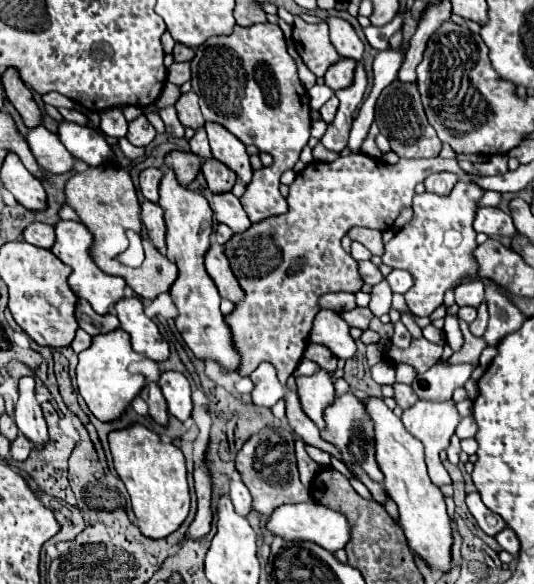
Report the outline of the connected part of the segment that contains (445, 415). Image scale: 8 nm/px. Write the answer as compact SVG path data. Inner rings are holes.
M419 400L415 406L411 406L409 410L403 412L403 424L405 424L407 432L413 434L417 440L421 440L423 446L425 446L427 470L429 470L431 482L435 486L439 486L439 488L445 486L445 484L451 484L451 478L449 478L447 470L443 468L443 464L439 460L439 452L449 448L451 434L455 432L459 420L461 420L461 416L459 416L453 400L449 400L449 402L425 402L425 400Z

